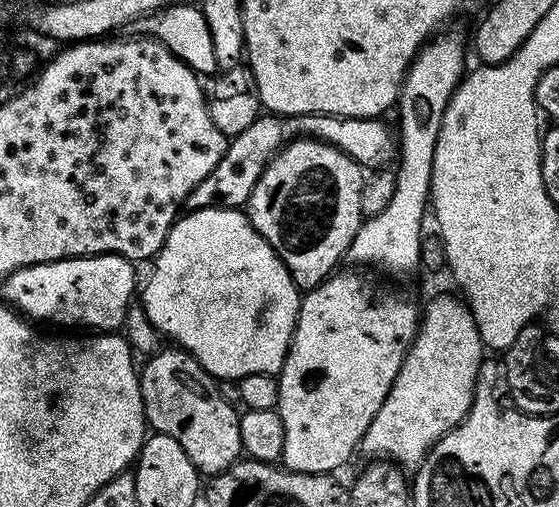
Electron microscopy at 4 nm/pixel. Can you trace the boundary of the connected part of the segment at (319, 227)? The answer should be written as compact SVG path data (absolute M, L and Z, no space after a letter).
M293 139L288 142L276 155L269 160L268 167L263 171L263 175L259 179L259 183L255 183L255 191L251 191L251 199L247 206L247 216L249 222L255 227L255 231L259 231L259 235L263 235L263 239L267 239L267 243L279 255L279 259L289 269L289 273L293 277L298 290L308 291L315 288L316 285L322 285L326 277L330 276L338 268L337 265L349 251L349 244L355 239L355 235L359 231L362 223L361 208L359 207L359 191L363 191L363 183L365 182L365 173L362 166L350 159L343 151L339 151L333 145L328 145L325 141L315 141L312 139Z

